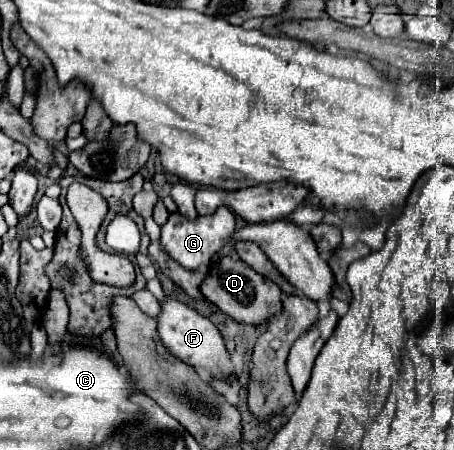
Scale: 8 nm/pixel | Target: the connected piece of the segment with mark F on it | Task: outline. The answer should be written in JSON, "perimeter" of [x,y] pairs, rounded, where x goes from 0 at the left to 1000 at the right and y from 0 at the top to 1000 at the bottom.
{"perimeter":[[[366,660],[361,673],[352,673],[357,691],[348,700],[348,744],[357,762],[370,771],[370,780],[410,802],[414,811],[441,811],[463,824],[467,838],[502,838],[515,833],[515,816],[502,798],[502,780],[493,771],[485,736],[463,718],[463,709],[445,704],[436,691],[419,687],[401,669],[383,660]]]}

